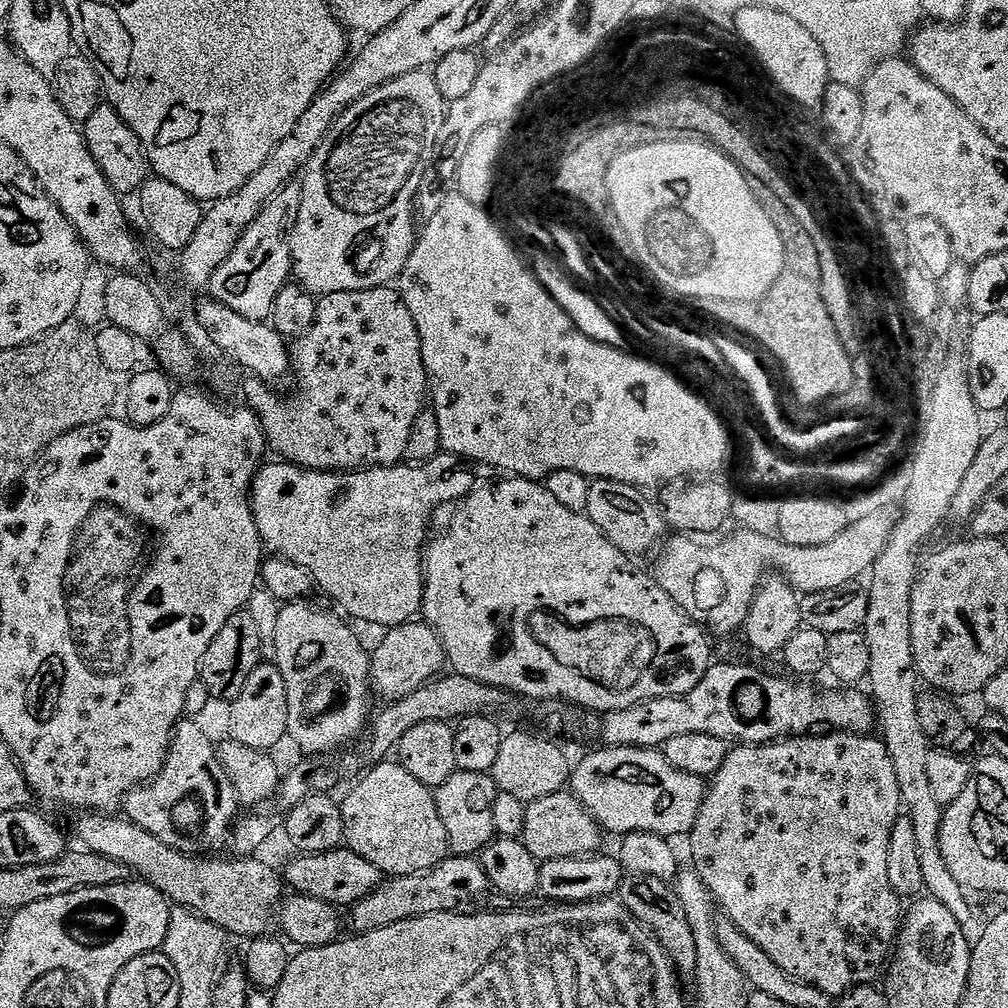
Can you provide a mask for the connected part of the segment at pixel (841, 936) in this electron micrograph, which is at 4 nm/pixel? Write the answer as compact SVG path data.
M832 732L798 736L774 744L736 746L729 751L726 762L722 762L722 770L711 777L704 793L704 805L690 833L691 867L708 887L719 911L728 916L730 922L734 922L734 926L738 926L738 930L750 938L750 942L762 946L762 950L766 950L766 954L770 954L770 958L782 966L788 976L814 986L828 996L839 998L845 996L851 988L860 988L864 984L875 985L876 979L885 975L893 959L902 927L902 899L891 889L887 863L890 859L891 831L901 816L902 805L898 778L894 775L894 762L890 762L890 754L883 739L875 735Z

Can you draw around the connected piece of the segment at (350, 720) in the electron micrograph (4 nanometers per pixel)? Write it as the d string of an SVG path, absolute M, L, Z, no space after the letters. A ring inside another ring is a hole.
M288 602L283 605L284 608L281 610L280 613L276 616L276 657L274 657L274 663L278 671L282 674L282 678L286 678L286 694L288 695L288 736L290 737L290 740L293 740L294 743L297 744L298 747L301 748L302 751L304 751L304 754L307 754L309 757L312 758L320 758L323 757L325 754L332 754L332 753L324 753L324 752L332 752L335 750L335 748L343 749L345 746L351 745L353 741L359 737L360 733L364 731L365 728L368 727L370 723L370 717L373 715L374 707L372 708L372 700L374 701L374 693L372 690L372 665L370 663L370 652L369 649L366 647L363 648L362 645L360 645L360 640L358 637L356 637L356 632L354 629L351 628L353 625L349 623L347 619L339 620L336 616L331 616L328 612L319 612L316 608L307 608L307 603L304 602Z

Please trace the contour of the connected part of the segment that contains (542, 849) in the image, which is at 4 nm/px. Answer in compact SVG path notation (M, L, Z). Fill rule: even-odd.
M571 791L550 794L550 798L542 798L530 804L526 810L526 826L522 839L526 850L530 850L530 854L534 854L534 858L538 861L591 856L599 853L600 836L602 837L600 825Z

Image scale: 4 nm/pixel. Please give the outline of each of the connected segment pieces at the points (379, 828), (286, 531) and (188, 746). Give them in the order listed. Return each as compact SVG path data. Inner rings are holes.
M398 762L377 764L360 778L340 804L344 844L348 849L366 858L366 862L374 862L388 878L428 872L448 859L446 826L442 826L433 789L418 782L418 778Z
M447 454L436 456L427 464L401 462L391 468L351 472L314 472L296 464L276 463L280 464L265 463L252 480L250 503L265 549L273 557L302 566L314 578L317 589L324 591L334 603L341 604L353 621L365 620L368 624L377 624L380 630L396 628L421 615L424 549L432 515L443 504L455 505L471 494L478 486L479 476L484 482L494 476L493 469L487 466L479 468L475 463Z
M192 718L181 719L176 725L176 732L172 736L172 744L168 747L168 757L162 766L162 770L147 784L141 784L139 788L133 788L124 798L122 812L132 823L142 826L142 830L150 830L158 842L166 842L174 850L183 852L184 855L193 858L212 854L220 843L229 839L237 819L238 801L236 791L226 774L226 770L220 761L217 745L212 745L206 729Z

